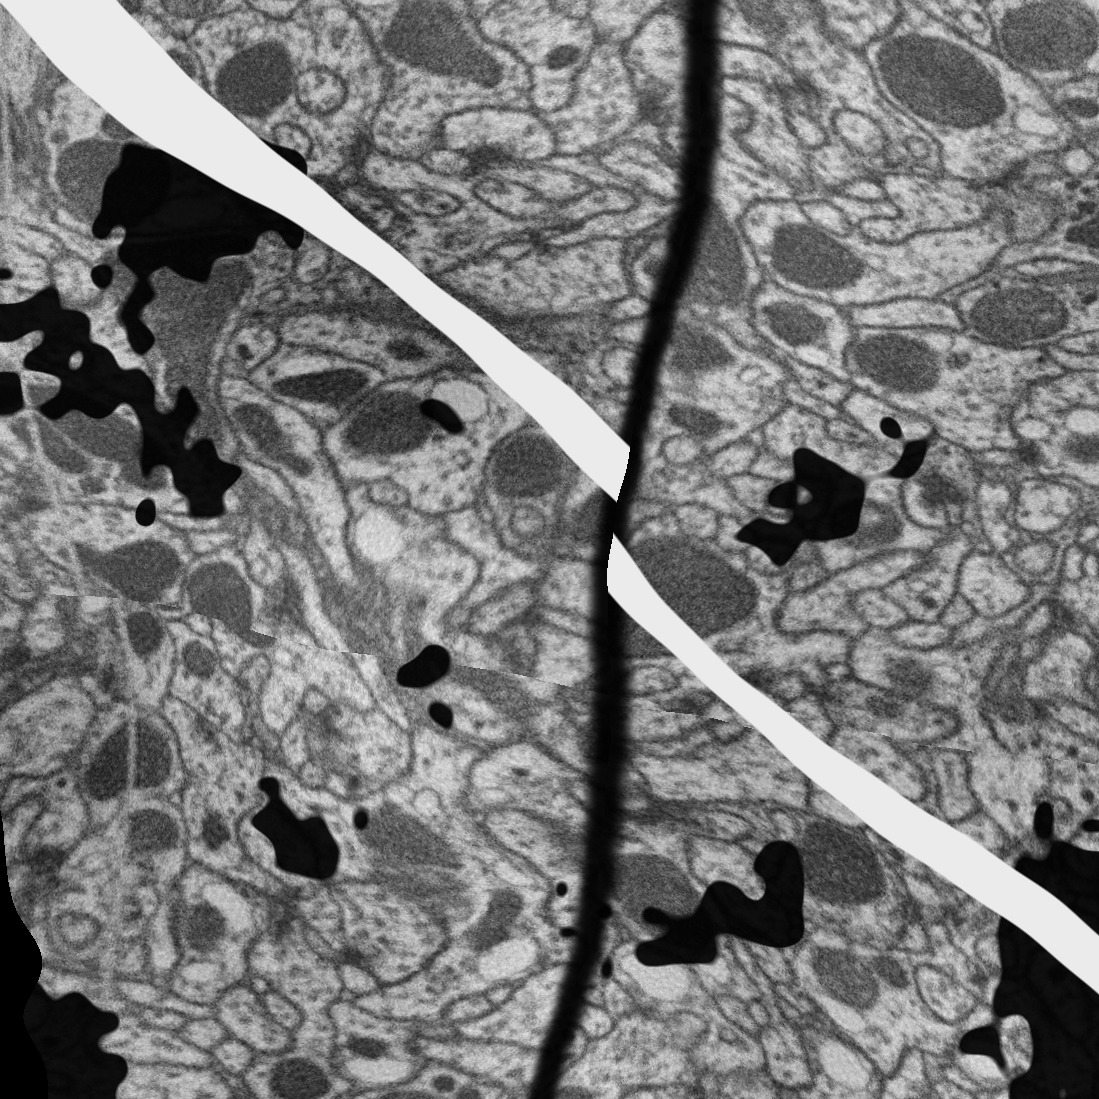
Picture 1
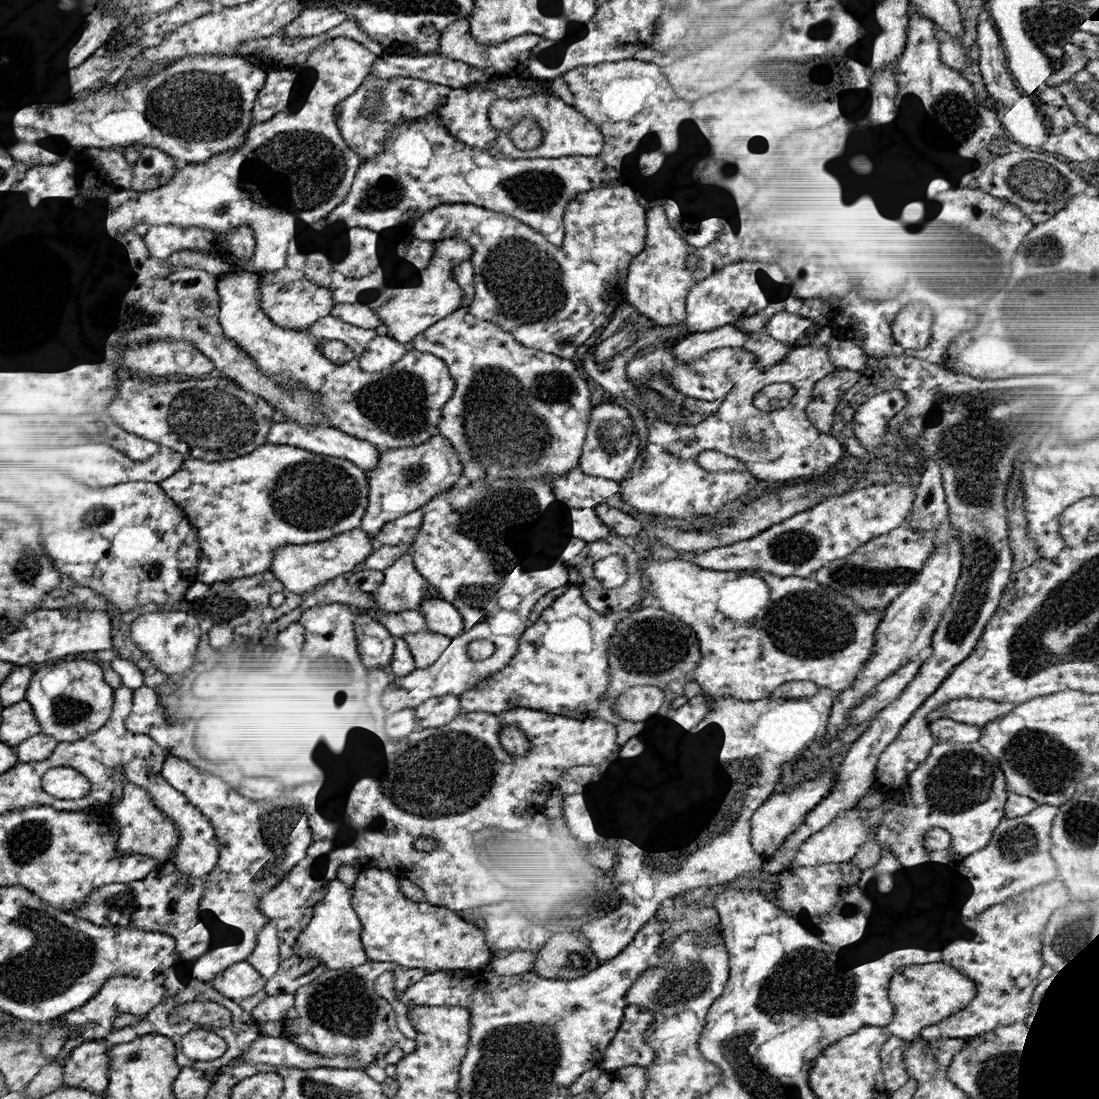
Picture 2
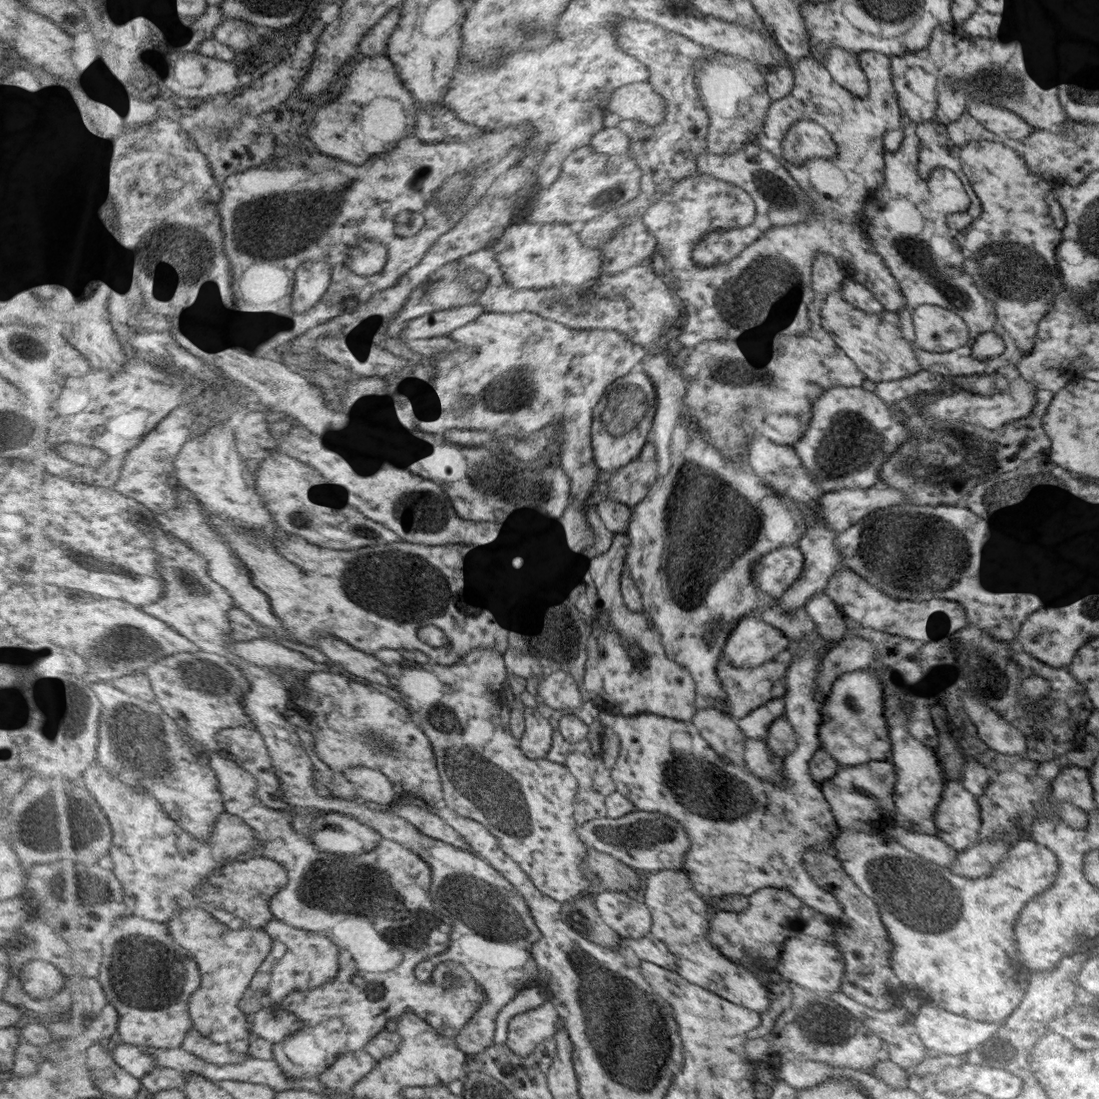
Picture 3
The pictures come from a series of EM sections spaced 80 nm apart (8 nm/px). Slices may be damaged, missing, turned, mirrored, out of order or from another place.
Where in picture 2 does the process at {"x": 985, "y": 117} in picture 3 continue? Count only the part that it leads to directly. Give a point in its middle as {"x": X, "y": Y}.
{"x": 315, "y": 21}

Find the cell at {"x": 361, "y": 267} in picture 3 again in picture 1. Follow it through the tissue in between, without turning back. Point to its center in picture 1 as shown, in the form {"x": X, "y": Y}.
{"x": 320, "y": 91}

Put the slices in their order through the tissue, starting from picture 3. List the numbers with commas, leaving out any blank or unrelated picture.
3, 2, 1

